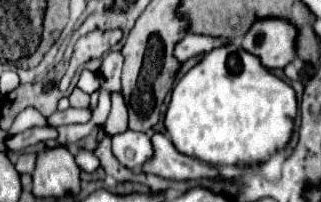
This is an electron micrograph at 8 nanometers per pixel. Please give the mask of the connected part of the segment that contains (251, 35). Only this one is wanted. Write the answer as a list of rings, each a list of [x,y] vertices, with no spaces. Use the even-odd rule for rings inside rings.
[[[265,17],[253,21],[243,37],[243,49],[257,55],[267,69],[285,69],[297,57],[297,27],[287,19]]]

